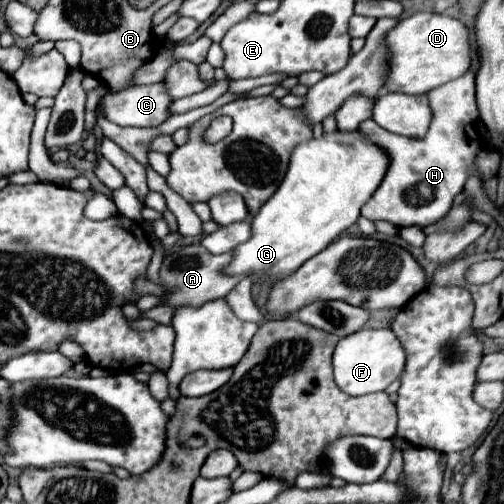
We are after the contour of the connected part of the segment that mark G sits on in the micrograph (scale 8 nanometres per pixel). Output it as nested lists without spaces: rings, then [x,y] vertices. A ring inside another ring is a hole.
[[[335,129],[331,133],[323,133],[319,139],[313,137],[313,139],[309,139],[309,143],[305,141],[305,143],[297,145],[291,153],[291,163],[289,163],[287,175],[281,181],[279,189],[251,221],[251,229],[253,229],[251,239],[241,243],[235,249],[235,259],[227,265],[225,271],[231,275],[249,273],[255,279],[265,275],[271,281],[293,273],[309,257],[313,257],[321,249],[325,249],[331,241],[335,241],[343,231],[347,231],[359,219],[361,207],[381,185],[381,181],[387,173],[387,167],[389,167],[389,155],[379,145],[369,143],[369,139],[361,131]]]

